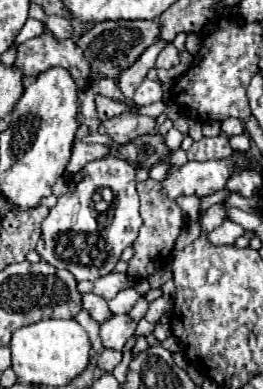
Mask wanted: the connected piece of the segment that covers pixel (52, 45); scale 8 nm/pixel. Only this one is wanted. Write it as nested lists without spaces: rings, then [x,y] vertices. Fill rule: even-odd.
[[[44,32],[38,38],[26,40],[18,46],[16,66],[24,72],[24,78],[40,74],[52,66],[62,66],[70,70],[72,78],[84,86],[90,82],[90,64],[86,62],[82,50],[76,46],[78,38],[56,40],[50,32]]]

